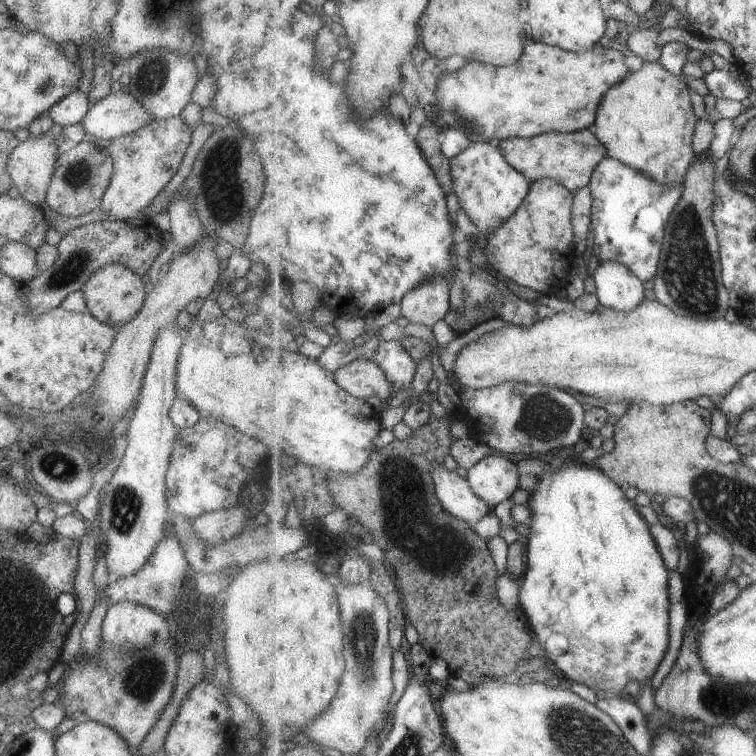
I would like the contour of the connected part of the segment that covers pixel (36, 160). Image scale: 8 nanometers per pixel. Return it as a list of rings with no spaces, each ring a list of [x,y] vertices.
[[[51,132],[39,137],[31,135],[16,146],[7,161],[8,175],[19,196],[38,207],[45,202],[56,169],[59,154],[55,139]]]

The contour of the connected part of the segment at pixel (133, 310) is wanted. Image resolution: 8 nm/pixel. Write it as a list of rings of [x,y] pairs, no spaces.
[[[115,263],[94,272],[82,290],[89,313],[102,323],[118,329],[135,318],[143,308],[147,296],[145,287],[141,277],[130,268]]]

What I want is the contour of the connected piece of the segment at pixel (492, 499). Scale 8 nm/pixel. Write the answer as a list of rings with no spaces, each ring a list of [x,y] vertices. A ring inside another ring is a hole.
[[[492,454],[469,470],[468,480],[475,492],[495,508],[515,496],[520,489],[521,473],[510,458]]]

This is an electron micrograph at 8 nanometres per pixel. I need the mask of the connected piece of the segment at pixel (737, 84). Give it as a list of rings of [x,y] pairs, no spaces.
[[[714,70],[704,76],[711,93],[717,99],[731,99],[732,101],[746,100],[750,96],[750,90],[739,80],[740,71]]]

